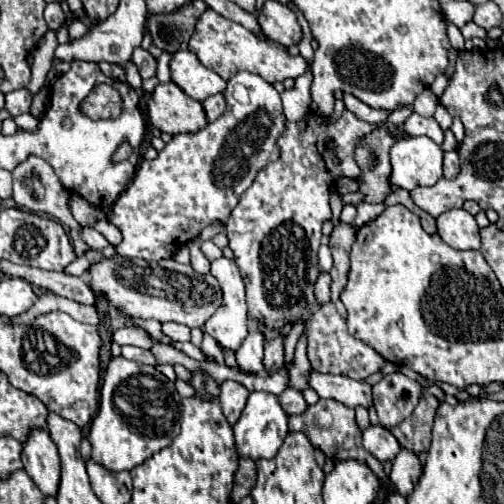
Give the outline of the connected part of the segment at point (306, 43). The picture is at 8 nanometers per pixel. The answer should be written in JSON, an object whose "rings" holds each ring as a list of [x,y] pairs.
{"rings":[[[293,6],[293,10],[295,10],[295,14],[297,14],[297,18],[299,18],[299,24],[301,24],[301,28],[303,28],[303,40],[301,40],[301,44],[299,44],[299,52],[301,52],[301,56],[307,56],[307,60],[309,60],[309,64],[311,64],[311,60],[313,60],[313,48],[311,48],[311,40],[313,40],[313,36],[311,36],[311,32],[309,32],[309,24],[305,24],[305,18],[301,16],[301,12]]]}

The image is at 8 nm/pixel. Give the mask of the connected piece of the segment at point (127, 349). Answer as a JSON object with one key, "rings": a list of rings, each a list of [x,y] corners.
{"rings":[[[123,346],[123,356],[129,360],[135,360],[139,364],[149,364],[149,366],[159,366],[155,356],[151,354],[151,350],[143,350],[137,346]]]}

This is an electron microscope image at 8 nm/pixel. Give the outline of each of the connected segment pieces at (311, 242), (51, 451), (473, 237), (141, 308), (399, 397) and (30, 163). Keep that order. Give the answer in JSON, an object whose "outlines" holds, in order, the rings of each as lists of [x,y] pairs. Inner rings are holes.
{"outlines":[[[[349,110],[335,124],[313,112],[297,124],[287,124],[285,136],[279,140],[281,158],[257,174],[225,226],[233,262],[245,280],[249,316],[267,330],[305,322],[307,358],[313,370],[321,374],[343,374],[353,380],[365,380],[379,372],[387,360],[365,342],[349,336],[347,324],[337,314],[335,304],[317,304],[313,290],[319,278],[317,250],[321,246],[321,228],[331,220],[331,184],[343,174],[357,178],[359,168],[353,160],[353,148],[373,128],[373,124],[357,120]],[[329,138],[333,138],[335,148],[329,148]],[[335,158],[341,162],[335,164]]],[[[39,428],[31,430],[27,442],[23,444],[21,460],[25,472],[31,476],[35,486],[45,496],[55,496],[57,480],[61,476],[61,466],[59,466],[57,446],[53,444],[47,430],[39,430]]],[[[453,208],[437,218],[439,236],[457,250],[477,250],[479,248],[479,226],[475,216],[463,208]]],[[[115,254],[109,260],[91,264],[89,276],[89,288],[131,318],[151,318],[159,322],[173,320],[189,328],[201,328],[221,302],[221,288],[211,274],[197,274],[191,266],[179,264],[173,258],[147,262]]],[[[387,374],[373,386],[375,410],[383,428],[393,428],[411,416],[423,388],[405,374]]],[[[29,156],[27,160],[23,160],[15,170],[13,170],[13,200],[17,202],[17,206],[21,206],[23,210],[29,212],[45,212],[55,216],[57,220],[61,220],[63,224],[69,226],[71,230],[71,240],[73,240],[73,248],[75,248],[75,256],[81,258],[89,246],[83,242],[81,232],[79,232],[79,224],[77,220],[71,216],[69,204],[67,204],[67,190],[61,184],[61,180],[57,178],[57,174],[53,172],[53,168],[39,156]]]]}

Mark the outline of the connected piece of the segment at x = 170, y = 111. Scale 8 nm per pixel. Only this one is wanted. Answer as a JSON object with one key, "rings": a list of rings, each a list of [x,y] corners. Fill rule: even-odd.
{"rings":[[[159,84],[149,102],[147,114],[155,128],[175,134],[193,134],[207,126],[207,116],[201,102],[191,100],[177,84]]]}

